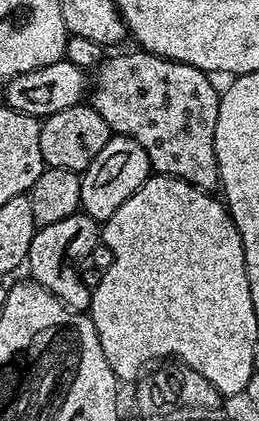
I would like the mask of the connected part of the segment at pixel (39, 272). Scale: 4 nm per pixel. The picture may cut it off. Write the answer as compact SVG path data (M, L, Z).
M77 213L66 217L66 221L58 221L55 225L46 225L37 230L34 241L30 241L30 253L28 254L27 270L31 278L43 285L43 287L56 294L59 299L74 311L87 312L92 305L92 293L89 284L84 283L64 283L68 279L68 270L72 263L79 259L84 259L92 250L96 243L101 242L102 231L97 220L83 213Z

